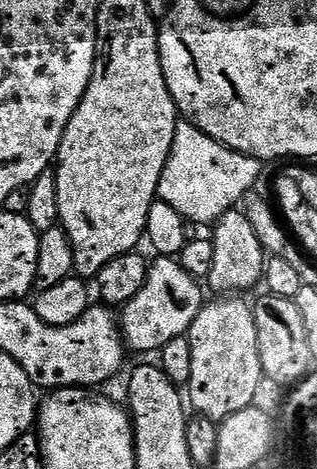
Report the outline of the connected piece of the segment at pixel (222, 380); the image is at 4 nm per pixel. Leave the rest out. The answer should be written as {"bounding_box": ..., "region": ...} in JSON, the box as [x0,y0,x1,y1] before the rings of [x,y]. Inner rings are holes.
{"bounding_box":[185,295,265,423],"region":[[[219,295],[214,298],[216,301],[208,300],[185,334],[191,345],[191,366],[185,393],[189,398],[190,408],[195,408],[201,416],[208,417],[212,423],[221,422],[242,409],[252,408],[256,404],[255,392],[258,391],[259,384],[264,384],[265,381],[257,347],[255,314],[252,306],[246,305],[239,297],[242,296]]]}

